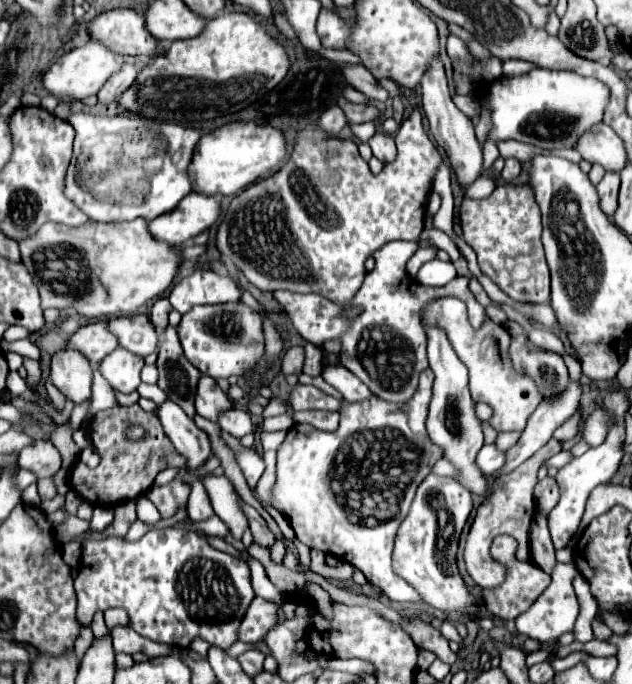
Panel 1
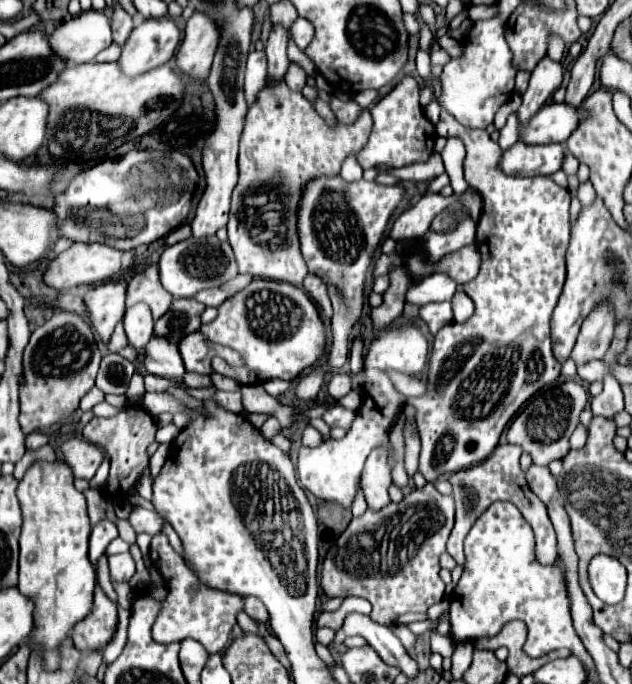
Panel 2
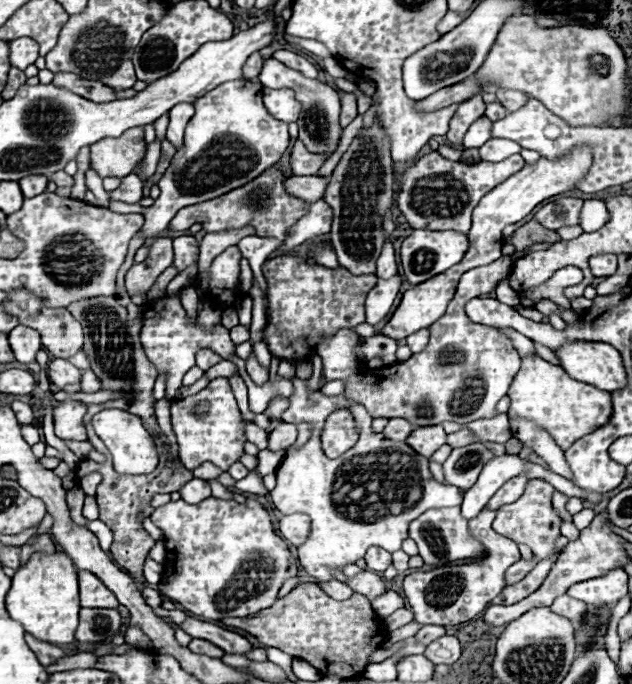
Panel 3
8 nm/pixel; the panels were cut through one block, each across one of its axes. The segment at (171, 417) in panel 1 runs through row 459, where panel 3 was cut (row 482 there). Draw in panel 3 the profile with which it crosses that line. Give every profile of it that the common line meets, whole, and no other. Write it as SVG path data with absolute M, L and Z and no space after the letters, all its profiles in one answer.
M192 478L192 480L186 482L178 492L182 494L182 500L194 504L194 502L202 502L204 498L210 496L210 484L208 484L206 480Z

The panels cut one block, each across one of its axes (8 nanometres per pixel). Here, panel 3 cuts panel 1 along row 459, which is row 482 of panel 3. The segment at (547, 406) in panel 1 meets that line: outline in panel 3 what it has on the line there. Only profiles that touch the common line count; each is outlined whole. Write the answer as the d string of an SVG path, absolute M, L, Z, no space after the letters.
M520 474L520 476L512 478L512 480L508 480L508 482L506 482L506 484L492 496L492 500L488 502L486 508L498 510L498 508L504 506L504 504L516 502L516 500L520 498L520 494L524 494L524 488L526 488L528 482L530 482L530 478L528 478L526 474Z

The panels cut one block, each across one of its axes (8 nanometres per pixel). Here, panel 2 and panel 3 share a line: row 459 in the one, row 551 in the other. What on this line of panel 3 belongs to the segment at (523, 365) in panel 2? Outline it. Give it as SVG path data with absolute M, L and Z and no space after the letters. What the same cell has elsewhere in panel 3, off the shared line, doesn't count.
M440 508L440 510L424 512L420 518L416 518L410 524L410 538L418 544L420 556L424 558L424 562L434 568L448 566L450 562L456 562L456 560L482 558L482 554L486 552L484 546L478 540L474 540L472 534L468 532L468 522L462 520L460 508Z

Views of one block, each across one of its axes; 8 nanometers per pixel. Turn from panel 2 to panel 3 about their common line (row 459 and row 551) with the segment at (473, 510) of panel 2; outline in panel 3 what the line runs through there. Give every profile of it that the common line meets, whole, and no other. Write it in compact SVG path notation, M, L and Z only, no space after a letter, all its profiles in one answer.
M482 510L468 522L472 536L486 546L484 558L462 566L442 566L430 572L412 572L404 578L404 596L414 612L414 622L420 626L454 626L474 620L504 590L504 572L508 566L520 560L520 550L516 542L510 542L492 530L494 518L496 510Z

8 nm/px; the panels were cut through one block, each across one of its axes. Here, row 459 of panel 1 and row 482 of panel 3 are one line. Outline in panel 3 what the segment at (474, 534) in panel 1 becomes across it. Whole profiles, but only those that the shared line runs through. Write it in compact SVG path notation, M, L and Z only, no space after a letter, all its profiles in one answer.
M546 480L528 482L526 492L522 494L520 500L498 508L496 520L494 520L494 530L498 534L514 540L516 544L526 544L538 560L550 558L552 554L556 554L556 540L560 538L560 526L562 526L562 520L552 510L552 494L554 494L554 486L548 484Z

